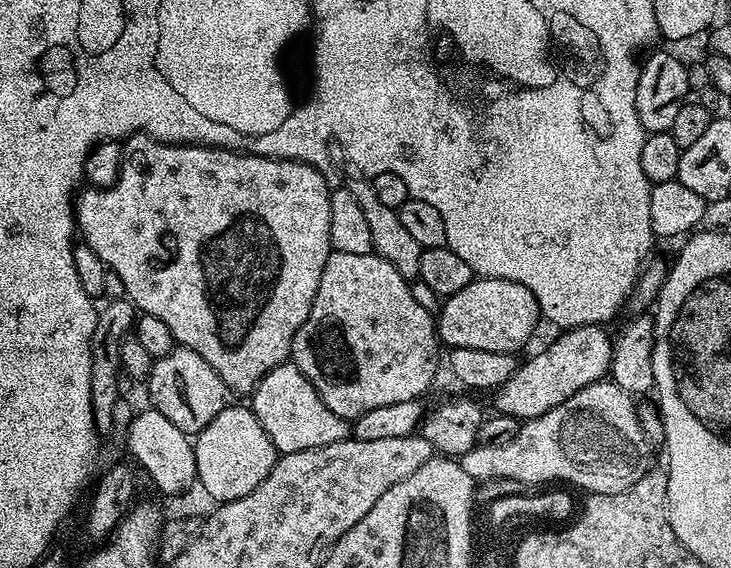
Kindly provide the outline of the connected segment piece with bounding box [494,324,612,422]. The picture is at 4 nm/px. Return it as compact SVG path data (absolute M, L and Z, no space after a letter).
M588 324L585 328L570 328L559 333L553 344L536 352L521 363L516 373L501 388L495 389L497 413L514 416L517 421L533 420L546 410L554 410L566 398L591 384L599 384L609 375L612 366L612 340L607 327Z

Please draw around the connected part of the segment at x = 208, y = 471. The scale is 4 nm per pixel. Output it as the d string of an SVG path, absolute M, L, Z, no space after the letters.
M229 406L223 408L200 432L195 433L196 461L198 462L198 474L196 475L199 487L204 487L204 492L212 502L237 500L254 486L258 486L270 474L275 466L278 453L274 442L262 430L262 422L252 413L251 407L235 408Z

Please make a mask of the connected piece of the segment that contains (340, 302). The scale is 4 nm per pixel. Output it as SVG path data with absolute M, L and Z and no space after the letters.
M333 250L322 270L318 294L306 322L292 339L291 363L318 390L322 402L342 419L355 422L366 410L420 400L436 376L438 324L433 313L415 299L412 285L390 262L375 254L346 254Z

